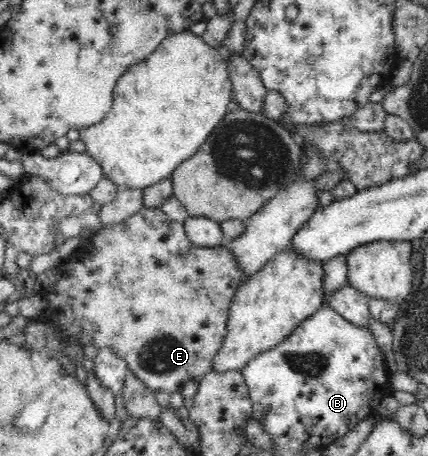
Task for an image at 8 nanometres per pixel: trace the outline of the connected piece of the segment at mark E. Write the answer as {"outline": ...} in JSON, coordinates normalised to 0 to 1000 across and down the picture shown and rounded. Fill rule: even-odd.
{"outline":[[[336,452],[322,467],[308,469],[292,482],[271,487],[269,491],[252,491],[234,507],[213,515],[206,526],[194,529],[182,548],[171,553],[157,570],[138,579],[131,588],[133,621],[110,634],[105,658],[112,662],[100,700],[86,704],[68,704],[54,724],[54,741],[40,746],[42,757],[70,761],[70,768],[103,779],[103,785],[133,787],[138,774],[150,774],[178,800],[206,800],[192,765],[199,757],[217,757],[224,763],[262,768],[266,776],[276,776],[290,794],[299,800],[301,816],[313,818],[322,833],[332,836],[346,851],[364,857],[379,855],[386,860],[411,862],[421,860],[432,875],[449,875],[467,849],[472,827],[481,818],[495,816],[495,796],[509,770],[523,757],[523,741],[530,732],[530,708],[535,693],[535,678],[542,664],[542,654],[549,649],[551,636],[561,629],[565,616],[565,588],[556,579],[556,570],[542,557],[542,548],[528,539],[509,539],[505,544],[470,544],[456,539],[437,520],[432,498],[414,485],[393,480],[393,474],[376,461],[376,456],[353,456]],[[138,708],[138,726],[152,735],[147,748],[117,719]]]}

